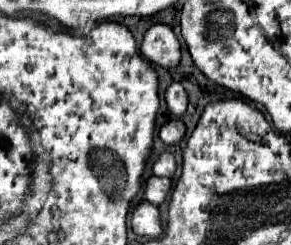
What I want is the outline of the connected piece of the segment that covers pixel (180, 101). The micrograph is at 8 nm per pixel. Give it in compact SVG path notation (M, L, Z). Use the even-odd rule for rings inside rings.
M174 82L168 90L166 90L166 104L168 104L168 110L174 114L174 116L182 116L188 108L188 94L184 90L184 86L180 82Z

